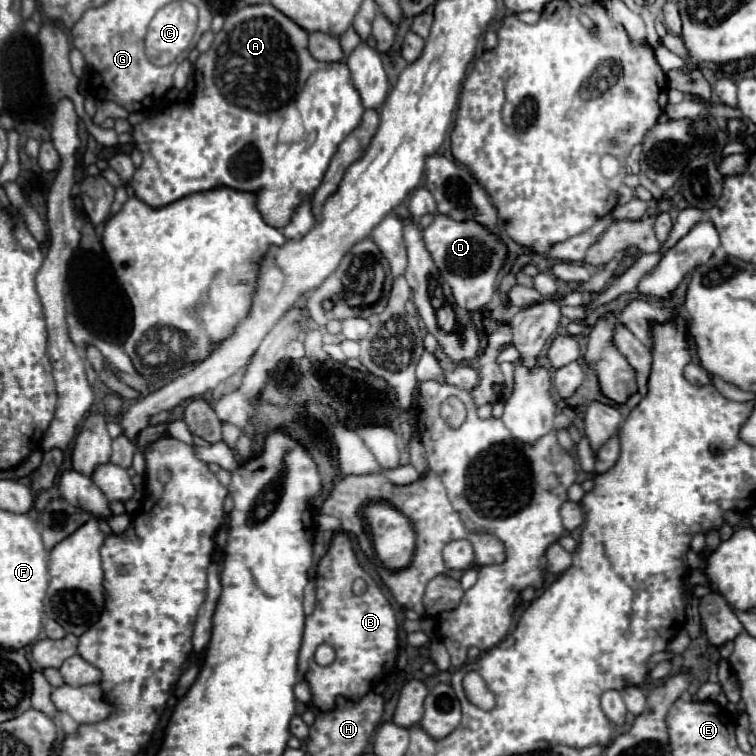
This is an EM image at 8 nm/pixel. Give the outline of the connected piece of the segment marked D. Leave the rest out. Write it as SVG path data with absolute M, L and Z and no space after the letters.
M437 214L433 224L423 230L423 242L441 276L451 286L459 308L479 310L491 300L493 286L497 284L497 274L505 258L505 246L497 236L489 236L489 232L485 232L485 228L477 228L477 224L457 224L455 220Z

